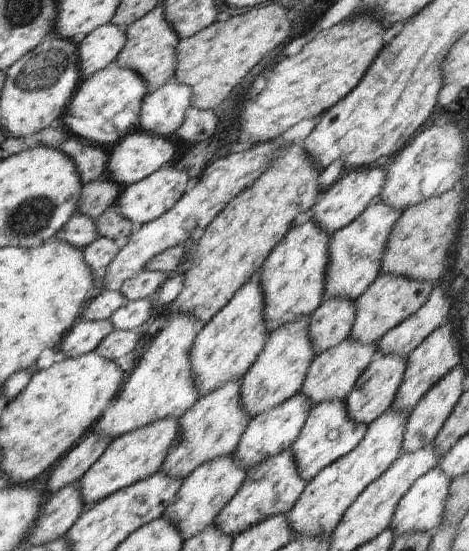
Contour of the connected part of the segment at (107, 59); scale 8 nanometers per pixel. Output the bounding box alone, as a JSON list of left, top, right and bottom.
[77,22,126,77]

